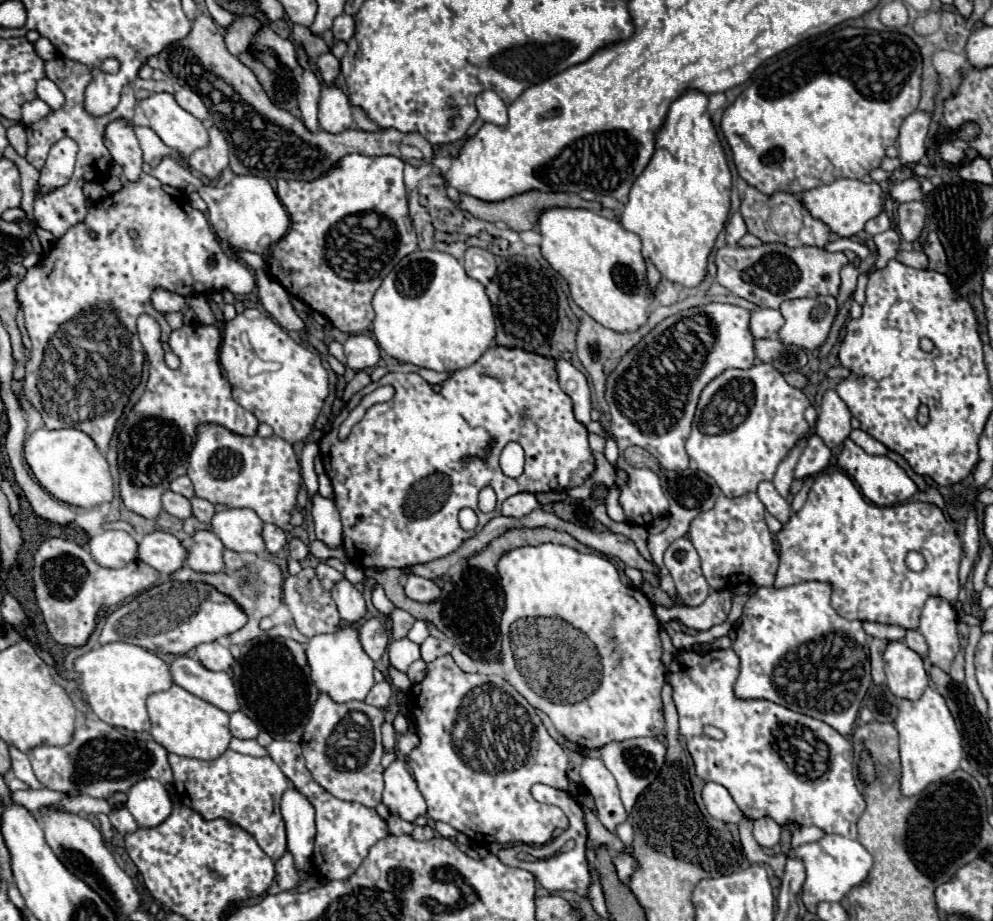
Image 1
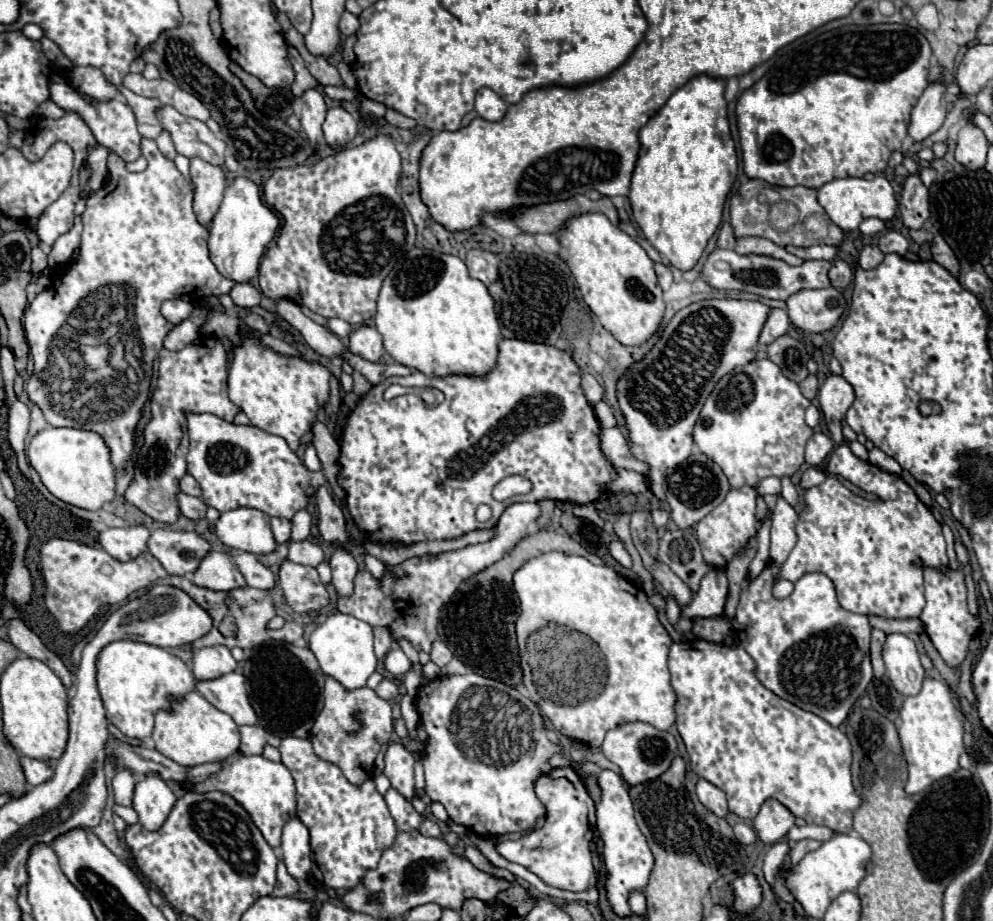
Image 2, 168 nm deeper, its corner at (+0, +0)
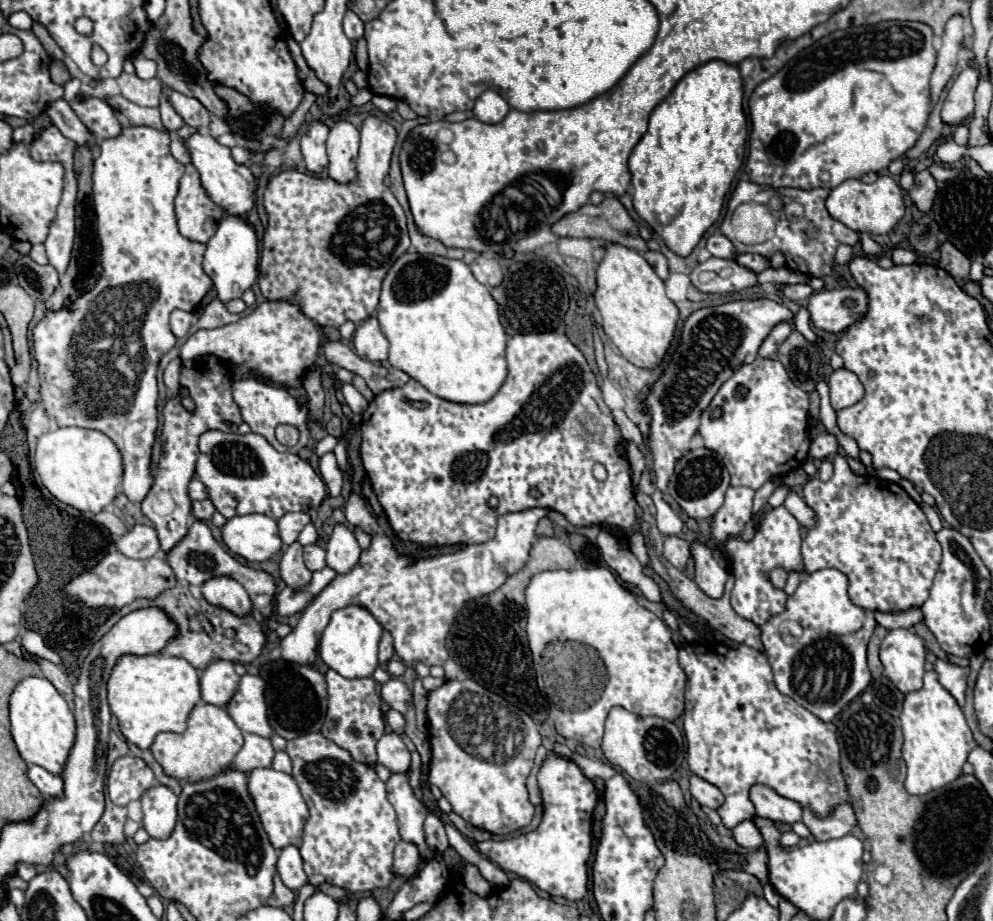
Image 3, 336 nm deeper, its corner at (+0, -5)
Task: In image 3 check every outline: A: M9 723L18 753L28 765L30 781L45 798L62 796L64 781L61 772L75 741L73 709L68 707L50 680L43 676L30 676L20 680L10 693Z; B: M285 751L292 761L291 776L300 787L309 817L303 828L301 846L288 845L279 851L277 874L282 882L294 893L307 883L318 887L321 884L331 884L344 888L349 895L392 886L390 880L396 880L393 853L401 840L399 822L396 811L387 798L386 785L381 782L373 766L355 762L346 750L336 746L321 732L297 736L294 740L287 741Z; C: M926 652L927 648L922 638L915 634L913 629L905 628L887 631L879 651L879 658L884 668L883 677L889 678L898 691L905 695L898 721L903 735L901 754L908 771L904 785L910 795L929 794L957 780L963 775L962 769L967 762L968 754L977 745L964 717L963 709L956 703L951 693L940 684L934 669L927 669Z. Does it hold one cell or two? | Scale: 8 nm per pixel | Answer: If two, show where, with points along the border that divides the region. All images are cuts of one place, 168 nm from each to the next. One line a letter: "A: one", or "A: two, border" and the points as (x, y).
A: two, border (28, 765), (33, 763), (60, 775)
B: two, border (299, 847), (303, 871), (308, 882)
C: two, border (927, 669), (922, 676), (922, 685), (918, 689), (904, 694)

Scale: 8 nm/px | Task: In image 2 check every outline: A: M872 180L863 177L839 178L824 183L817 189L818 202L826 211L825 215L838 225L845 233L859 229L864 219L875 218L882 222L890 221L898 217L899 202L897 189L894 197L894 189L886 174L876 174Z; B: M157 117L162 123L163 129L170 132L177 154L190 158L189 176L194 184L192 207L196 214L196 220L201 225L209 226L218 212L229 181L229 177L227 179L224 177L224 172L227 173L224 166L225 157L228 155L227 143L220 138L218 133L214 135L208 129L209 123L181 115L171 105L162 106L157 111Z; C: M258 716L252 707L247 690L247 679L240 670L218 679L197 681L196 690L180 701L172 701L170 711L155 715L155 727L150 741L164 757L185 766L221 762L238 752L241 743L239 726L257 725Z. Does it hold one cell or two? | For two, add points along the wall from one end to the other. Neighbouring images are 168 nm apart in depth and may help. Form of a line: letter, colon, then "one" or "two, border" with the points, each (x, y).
A: one
B: two, border (190, 158), (199, 157), (224, 168)
C: two, border (195, 690), (226, 712), (239, 725)

